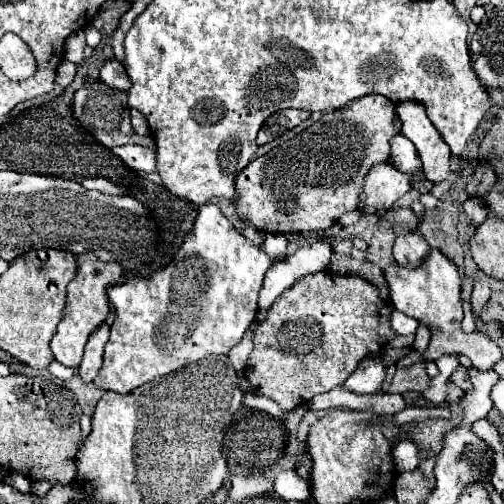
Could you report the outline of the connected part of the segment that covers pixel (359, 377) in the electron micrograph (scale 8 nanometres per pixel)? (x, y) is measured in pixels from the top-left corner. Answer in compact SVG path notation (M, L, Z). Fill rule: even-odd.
M375 356L361 360L361 364L355 368L349 380L343 382L343 386L355 394L375 394L381 388L383 378L385 378L385 366L381 364L381 358Z

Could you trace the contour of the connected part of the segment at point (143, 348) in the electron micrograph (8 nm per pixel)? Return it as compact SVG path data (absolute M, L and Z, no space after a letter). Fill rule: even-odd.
M217 204L199 206L189 238L185 238L175 260L165 270L149 278L135 276L107 290L117 316L111 324L111 338L105 344L103 366L95 386L129 394L153 378L205 356L227 354L255 320L263 276L278 261L239 234Z

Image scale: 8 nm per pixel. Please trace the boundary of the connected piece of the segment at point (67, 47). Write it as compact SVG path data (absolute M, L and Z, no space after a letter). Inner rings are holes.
M79 30L75 34L71 34L65 41L63 56L79 65L84 59L84 50L86 47L85 32Z

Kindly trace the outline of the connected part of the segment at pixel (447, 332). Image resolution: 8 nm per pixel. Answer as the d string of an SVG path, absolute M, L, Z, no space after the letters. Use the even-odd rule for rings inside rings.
M433 248L425 256L423 262L425 264L409 268L409 266L401 266L395 260L391 260L389 268L385 270L391 304L399 312L419 320L421 324L427 324L433 334L429 348L425 352L411 352L411 358L405 362L401 360L399 366L409 366L409 364L415 364L421 360L437 360L443 354L459 352L459 354L467 356L477 370L491 370L491 366L497 360L501 360L501 348L497 344L493 344L482 332L465 333L461 330L463 308L461 308L461 278L459 278L457 266L449 258L445 258L437 248Z

